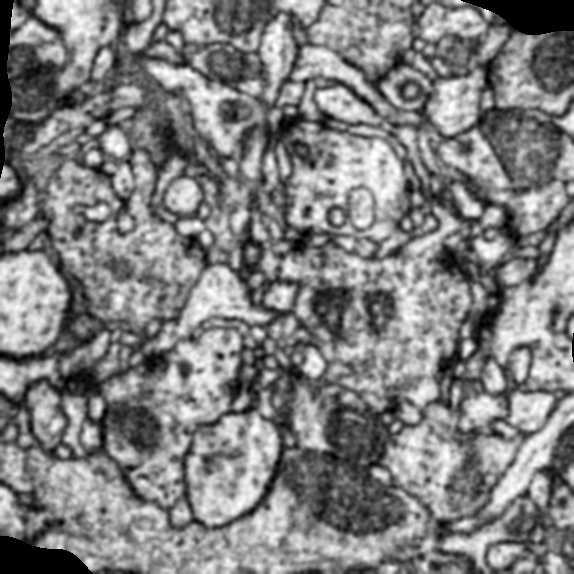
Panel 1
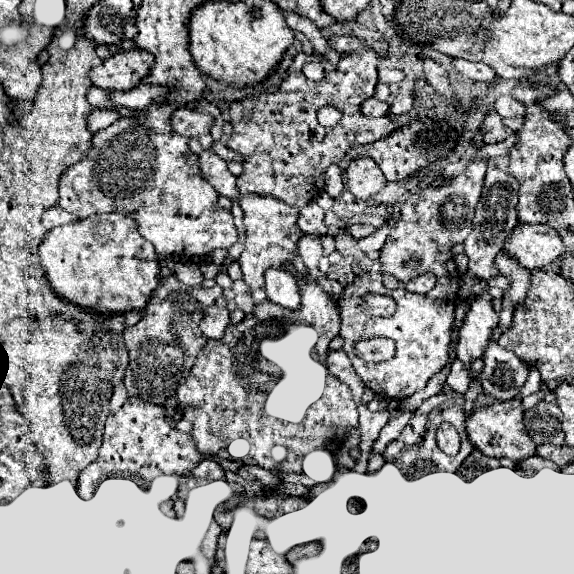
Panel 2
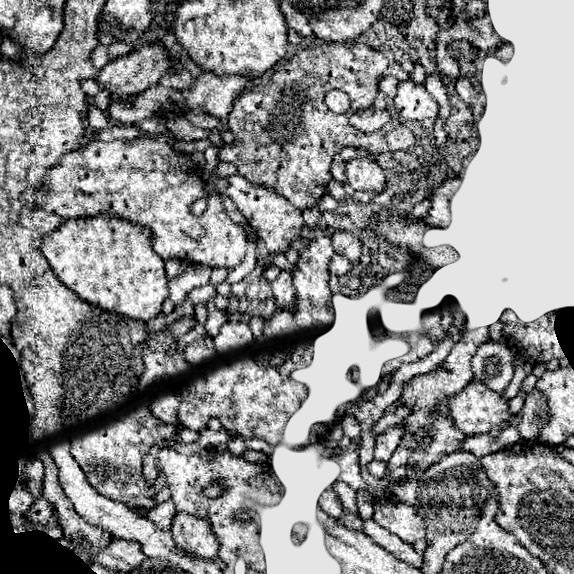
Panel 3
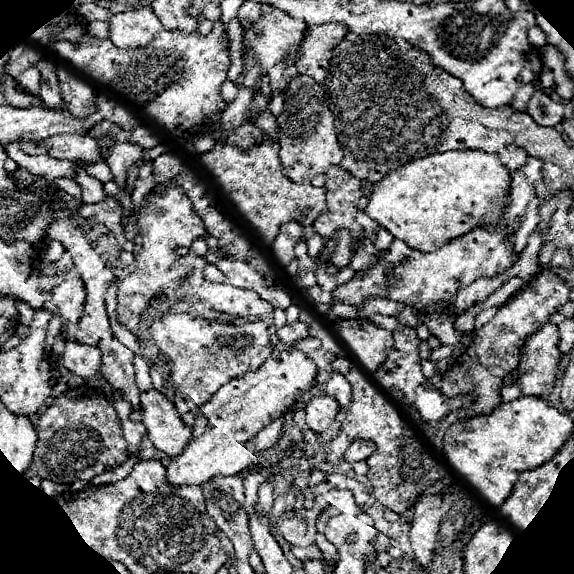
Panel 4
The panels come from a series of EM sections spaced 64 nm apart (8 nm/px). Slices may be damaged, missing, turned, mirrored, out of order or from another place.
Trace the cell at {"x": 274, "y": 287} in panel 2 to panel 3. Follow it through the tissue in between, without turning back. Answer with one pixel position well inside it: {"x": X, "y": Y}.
{"x": 284, "y": 295}

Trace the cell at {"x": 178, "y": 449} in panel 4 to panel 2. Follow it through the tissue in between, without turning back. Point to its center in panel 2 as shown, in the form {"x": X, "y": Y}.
{"x": 475, "y": 334}

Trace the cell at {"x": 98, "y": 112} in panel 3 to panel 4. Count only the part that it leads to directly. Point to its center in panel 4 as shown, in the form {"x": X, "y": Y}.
{"x": 526, "y": 266}

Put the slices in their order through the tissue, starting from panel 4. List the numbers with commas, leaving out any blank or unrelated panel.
4, 3, 1, 2

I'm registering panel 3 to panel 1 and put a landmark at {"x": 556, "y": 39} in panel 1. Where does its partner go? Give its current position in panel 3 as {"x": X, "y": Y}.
{"x": 567, "y": 508}

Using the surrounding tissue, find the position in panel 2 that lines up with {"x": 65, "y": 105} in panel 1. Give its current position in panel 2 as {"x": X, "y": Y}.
{"x": 435, "y": 41}

